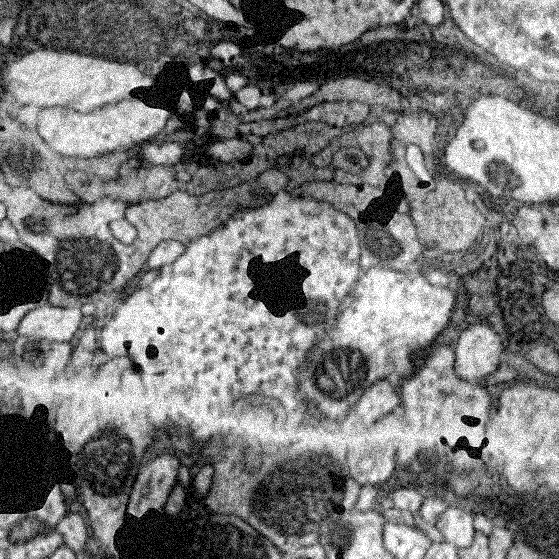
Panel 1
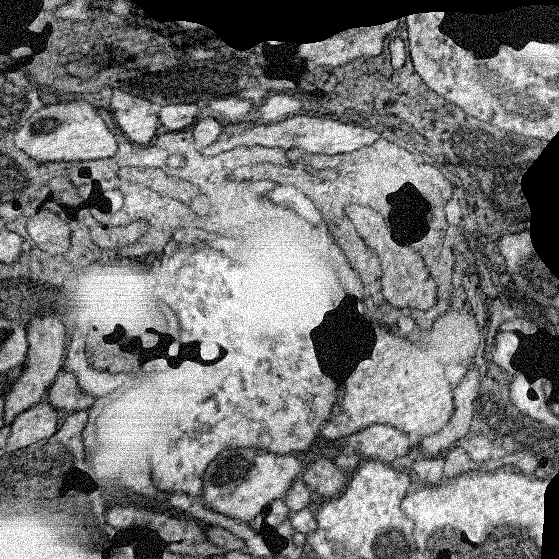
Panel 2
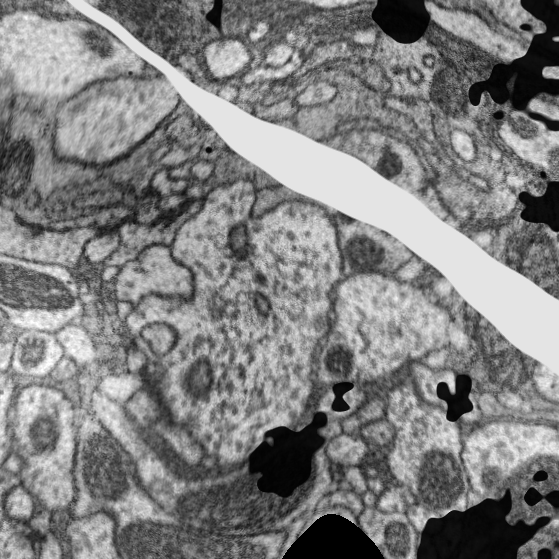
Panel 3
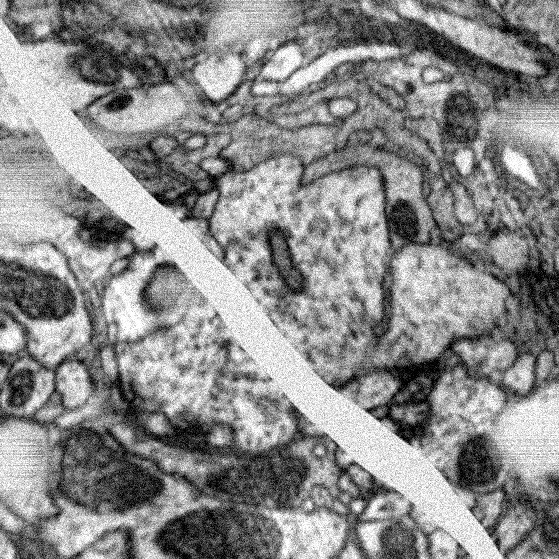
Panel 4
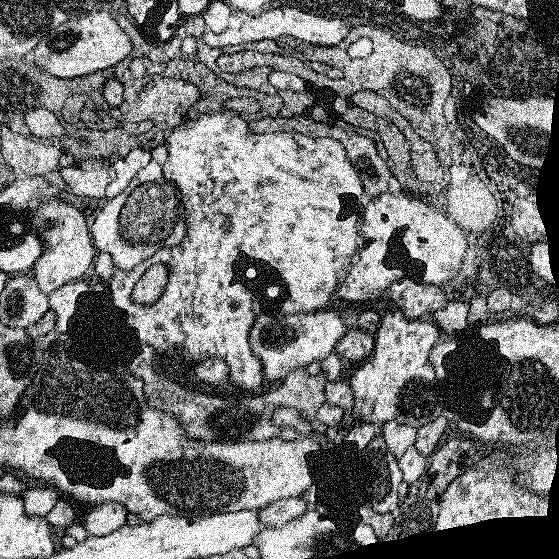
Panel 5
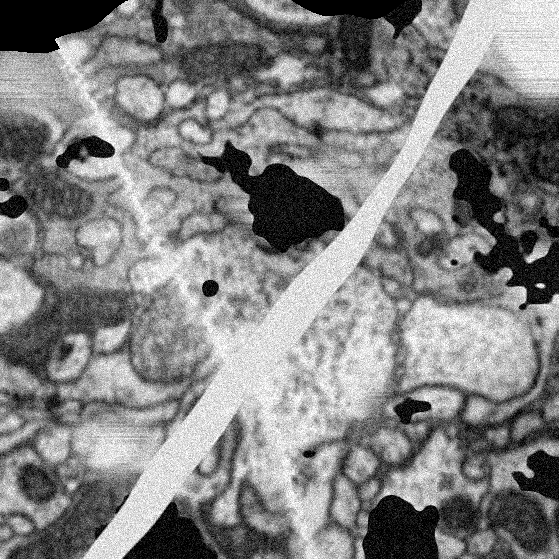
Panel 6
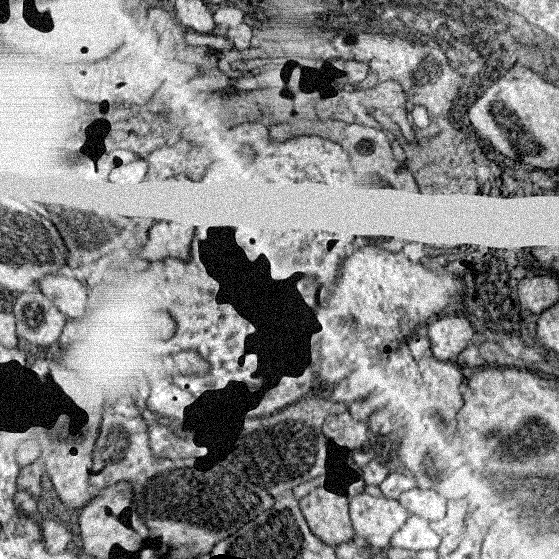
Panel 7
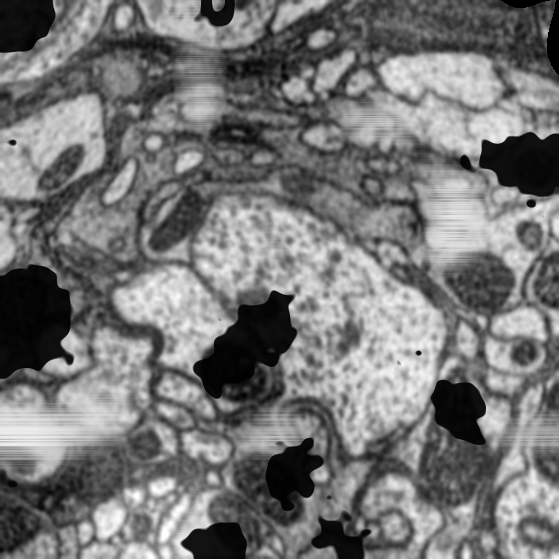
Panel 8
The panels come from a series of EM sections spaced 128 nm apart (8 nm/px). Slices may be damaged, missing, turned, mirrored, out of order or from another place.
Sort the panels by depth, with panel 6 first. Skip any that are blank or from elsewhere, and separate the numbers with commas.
6, 2, 5, 4, 3, 7, 1, 8

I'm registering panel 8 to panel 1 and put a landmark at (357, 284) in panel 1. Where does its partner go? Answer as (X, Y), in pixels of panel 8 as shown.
(196, 276)

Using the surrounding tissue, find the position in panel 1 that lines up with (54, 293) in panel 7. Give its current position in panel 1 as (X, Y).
(55, 331)

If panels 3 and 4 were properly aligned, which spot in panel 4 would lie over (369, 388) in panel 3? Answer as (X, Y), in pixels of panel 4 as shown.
(421, 376)

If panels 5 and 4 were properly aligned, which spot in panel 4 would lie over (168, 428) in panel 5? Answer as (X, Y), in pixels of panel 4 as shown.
(203, 490)

